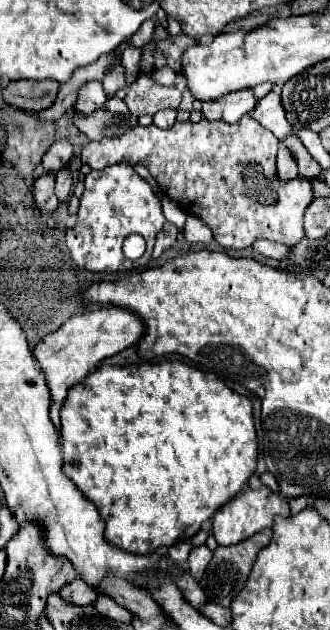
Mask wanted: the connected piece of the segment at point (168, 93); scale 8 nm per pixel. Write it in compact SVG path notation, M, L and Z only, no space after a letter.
M142 74L132 84L124 102L128 104L128 108L134 116L142 116L142 114L154 116L160 110L178 108L180 98L182 98L182 92L176 86L170 86L170 88L160 86L160 84L152 82L150 76Z

